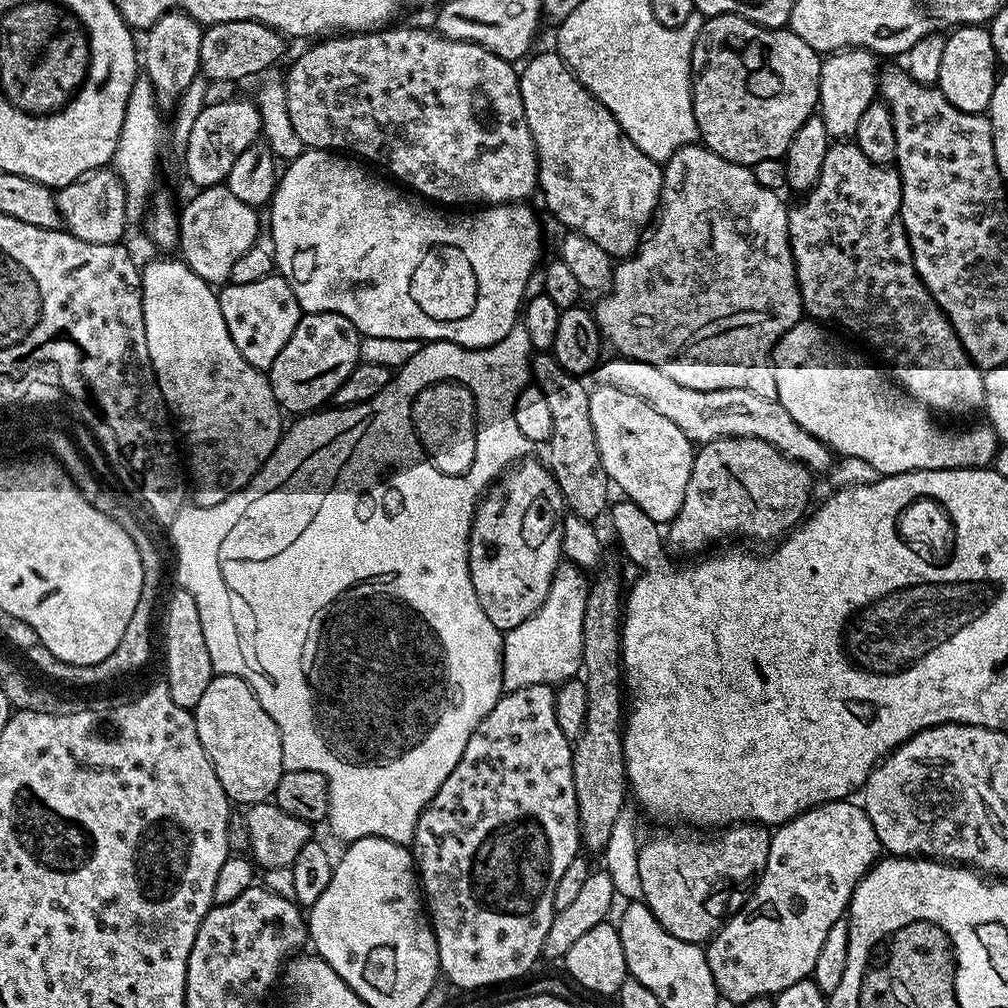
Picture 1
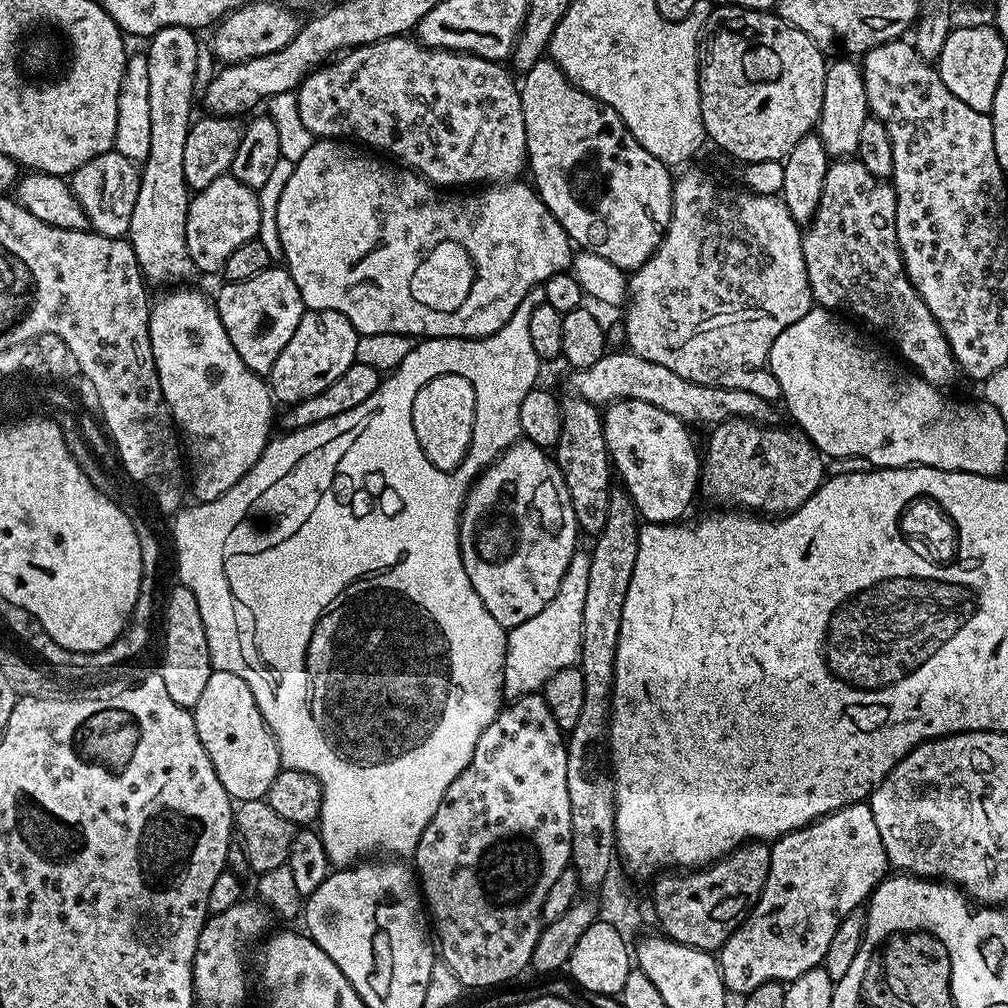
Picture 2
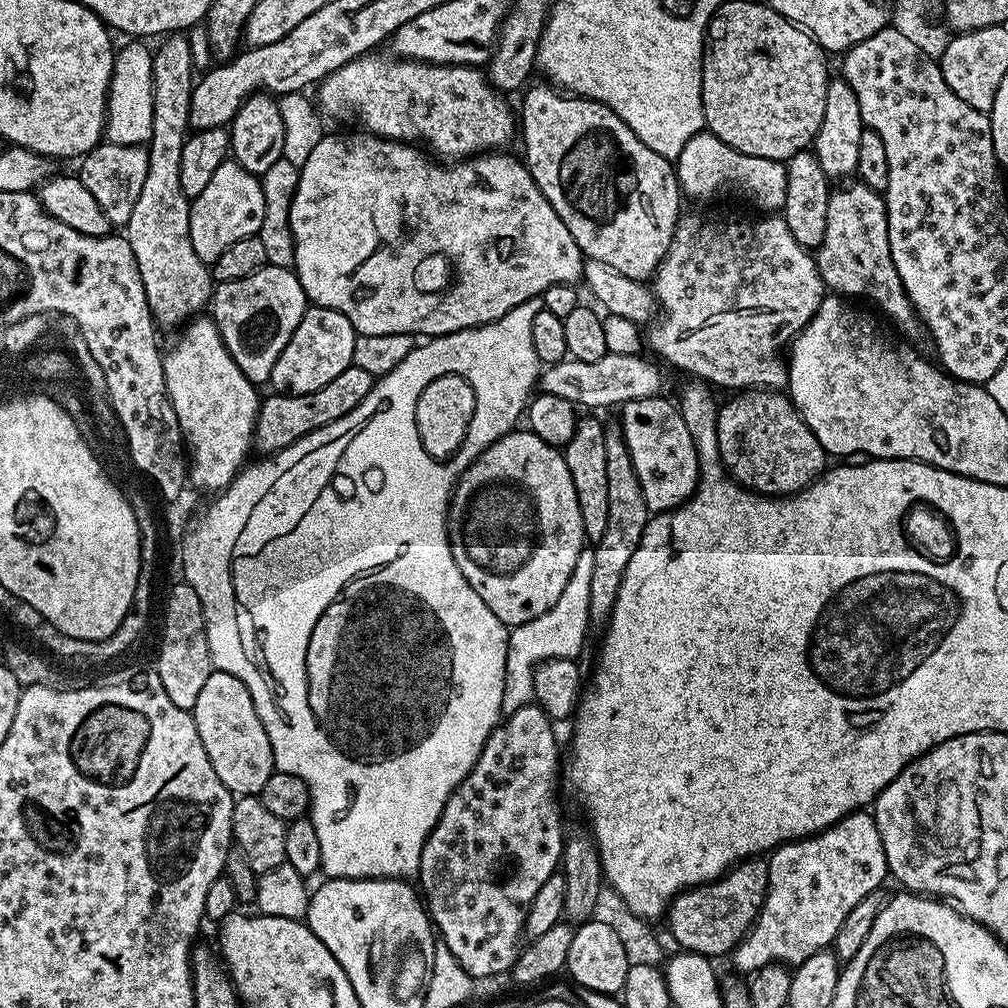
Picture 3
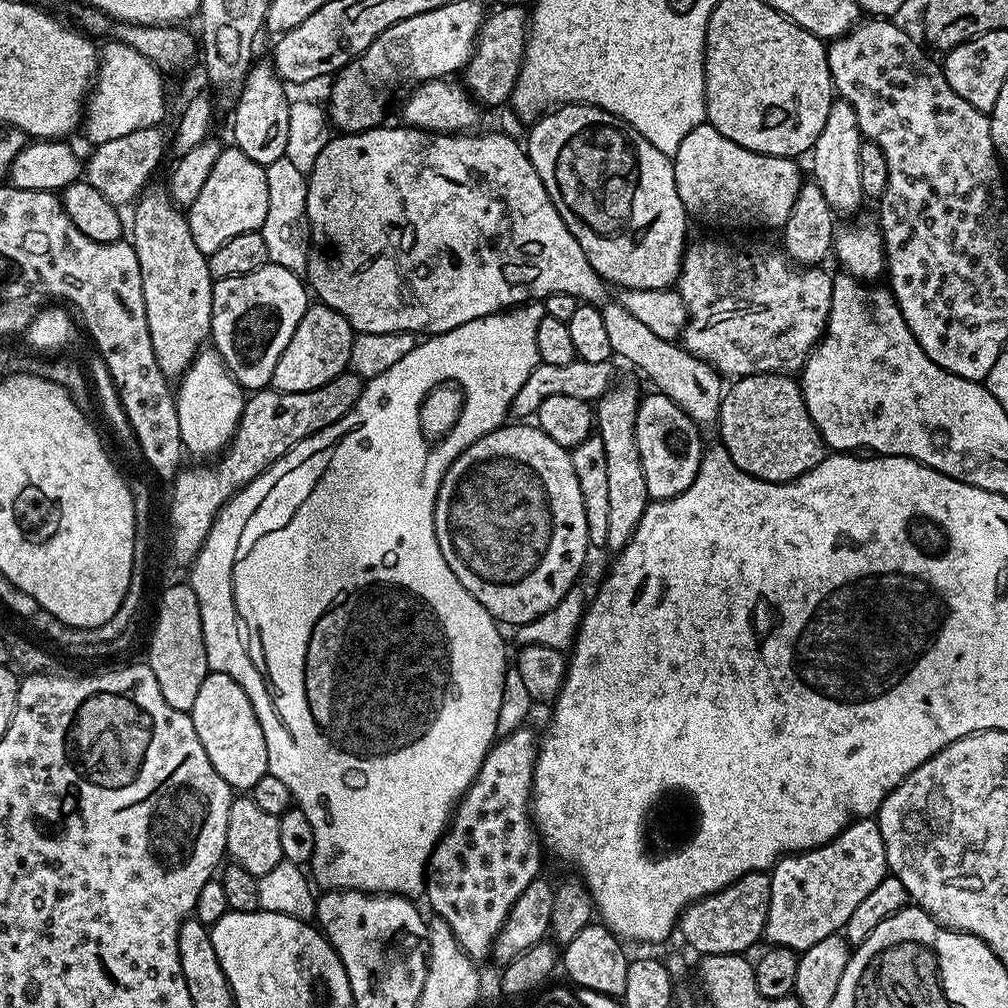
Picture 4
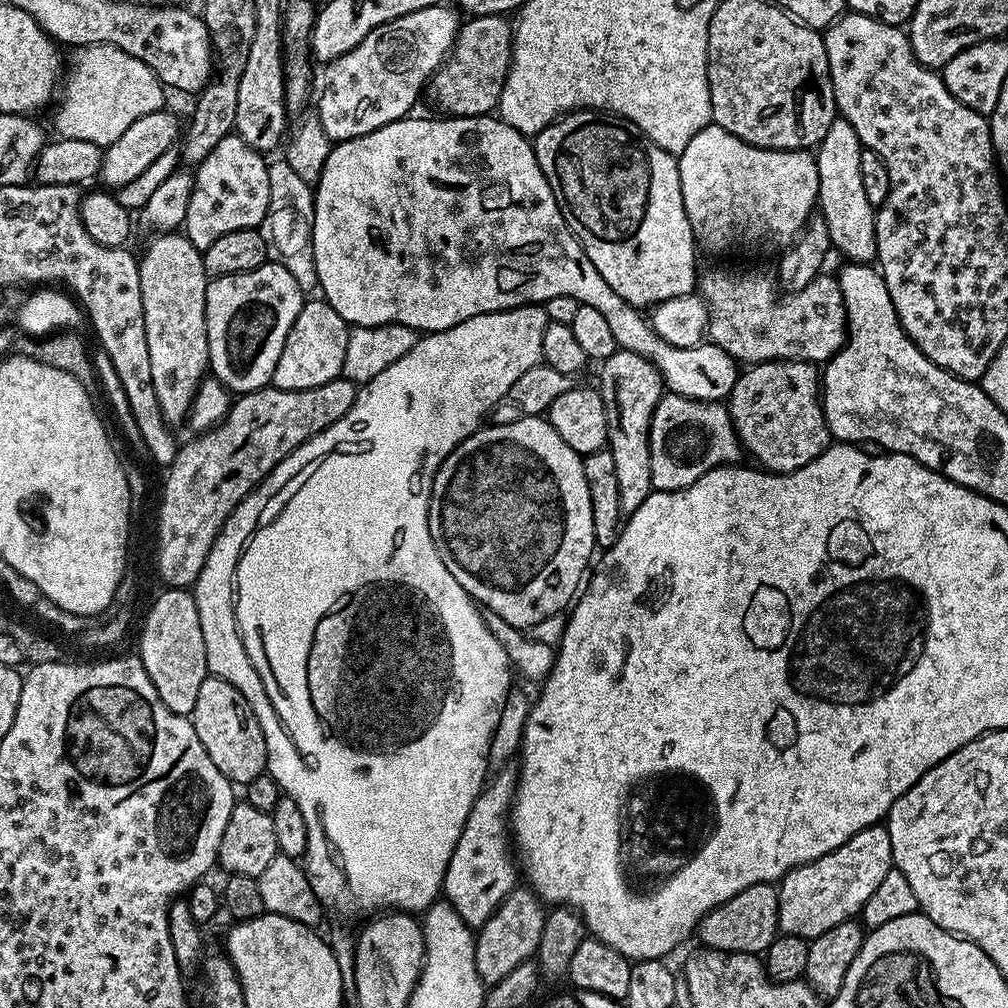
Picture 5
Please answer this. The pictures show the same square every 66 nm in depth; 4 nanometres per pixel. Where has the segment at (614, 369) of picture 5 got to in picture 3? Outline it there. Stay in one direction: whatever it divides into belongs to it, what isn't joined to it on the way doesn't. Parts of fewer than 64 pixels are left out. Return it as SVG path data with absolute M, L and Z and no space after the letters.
M616 426L606 431L606 483L609 492L608 521L602 538L594 545L594 574L591 575L590 587L589 618L593 625L599 626L607 625L612 616L626 566L630 566L630 558L634 558L634 550L638 550L650 519L638 474L634 474L634 462L630 462L630 450L626 450L624 437Z

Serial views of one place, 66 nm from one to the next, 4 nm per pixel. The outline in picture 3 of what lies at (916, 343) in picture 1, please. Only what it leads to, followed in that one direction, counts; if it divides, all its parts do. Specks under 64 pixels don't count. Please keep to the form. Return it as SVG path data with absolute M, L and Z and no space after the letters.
M859 182L835 189L830 206L826 206L826 226L820 247L815 249L814 255L820 277L824 279L824 287L829 293L869 300L905 332L905 337L922 332L920 318L902 286L902 278L898 278L898 270L894 270L894 258L890 258L888 215L881 193Z

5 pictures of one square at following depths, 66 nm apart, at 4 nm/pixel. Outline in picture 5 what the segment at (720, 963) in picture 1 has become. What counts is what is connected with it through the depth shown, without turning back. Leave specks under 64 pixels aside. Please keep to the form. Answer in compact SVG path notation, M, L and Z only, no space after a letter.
M883 823L872 824L854 834L842 846L834 848L830 854L817 856L808 864L801 864L784 873L784 879L779 881L778 891L778 922L779 931L786 936L802 936L815 938L823 932L829 932L834 926L851 921L852 916L863 909L864 904L878 890L878 882L886 878L888 872L893 871L892 851L890 850L890 834Z

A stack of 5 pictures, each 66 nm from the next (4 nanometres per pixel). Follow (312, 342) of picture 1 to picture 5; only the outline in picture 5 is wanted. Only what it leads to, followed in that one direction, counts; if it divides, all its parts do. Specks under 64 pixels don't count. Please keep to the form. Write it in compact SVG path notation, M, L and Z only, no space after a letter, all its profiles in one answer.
M305 299L298 318L294 318L294 326L290 326L290 334L286 334L282 354L278 354L278 366L274 366L271 387L310 390L337 379L344 370L349 331L350 326L342 314L338 314L338 310L334 310L327 300Z

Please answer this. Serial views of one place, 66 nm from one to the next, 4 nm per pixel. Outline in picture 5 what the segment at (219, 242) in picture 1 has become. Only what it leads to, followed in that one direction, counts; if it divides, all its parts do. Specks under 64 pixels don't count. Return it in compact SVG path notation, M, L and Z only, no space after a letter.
M229 134L222 138L201 164L194 168L190 206L186 206L186 218L182 228L188 240L198 249L209 248L222 234L230 234L230 230L246 230L259 228L266 218L266 210L270 202L270 178L268 164L261 153L252 149L240 135Z

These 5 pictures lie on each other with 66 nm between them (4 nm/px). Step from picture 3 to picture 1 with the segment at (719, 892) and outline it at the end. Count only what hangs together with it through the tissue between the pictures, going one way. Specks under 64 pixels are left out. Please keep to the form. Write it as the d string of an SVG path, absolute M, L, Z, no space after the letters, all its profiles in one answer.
M741 822L725 826L699 844L692 836L675 836L668 832L653 840L644 840L638 854L638 878L642 878L643 902L653 912L654 918L682 942L707 945L720 931L720 927L742 907L752 894L760 875L766 870L766 858L770 858L772 832L765 825Z

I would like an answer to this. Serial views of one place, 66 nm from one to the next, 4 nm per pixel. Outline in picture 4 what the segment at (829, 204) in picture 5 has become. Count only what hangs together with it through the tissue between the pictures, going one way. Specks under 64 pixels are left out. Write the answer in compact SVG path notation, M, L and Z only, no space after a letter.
M839 98L833 99L830 115L826 118L826 126L822 126L818 142L814 142L810 159L811 179L822 190L822 194L826 194L826 202L830 202L833 212L837 214L852 212L866 200L858 175L858 146L861 139L858 114L854 114L854 106Z

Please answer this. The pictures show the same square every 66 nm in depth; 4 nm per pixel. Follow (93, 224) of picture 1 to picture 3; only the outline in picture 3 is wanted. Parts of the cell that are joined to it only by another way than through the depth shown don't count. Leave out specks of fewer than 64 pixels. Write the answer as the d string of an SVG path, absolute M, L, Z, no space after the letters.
M101 142L95 148L88 151L88 155L79 161L80 169L78 175L81 182L90 190L98 206L102 208L102 214L114 226L126 226L130 222L130 213L134 211L134 202L138 202L138 194L142 194L142 182L146 182L146 170L148 169L148 150L147 147L139 144L122 146L121 144L110 144Z

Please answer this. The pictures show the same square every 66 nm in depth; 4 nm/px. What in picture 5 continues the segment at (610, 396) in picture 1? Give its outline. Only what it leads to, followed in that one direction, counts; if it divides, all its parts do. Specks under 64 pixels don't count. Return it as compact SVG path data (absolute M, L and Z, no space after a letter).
M673 392L660 397L648 427L652 487L658 492L673 492L690 486L710 470L732 466L742 456L740 439L732 429L732 419L723 403L691 400Z

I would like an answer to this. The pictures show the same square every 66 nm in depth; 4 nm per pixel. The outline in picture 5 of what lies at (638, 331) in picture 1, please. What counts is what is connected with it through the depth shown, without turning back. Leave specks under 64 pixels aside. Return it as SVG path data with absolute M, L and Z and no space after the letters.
M712 268L699 277L698 292L708 306L707 339L748 366L768 360L831 360L846 339L839 279L821 274L810 286L780 300L777 281L769 273L768 276L764 272L743 272L740 268Z

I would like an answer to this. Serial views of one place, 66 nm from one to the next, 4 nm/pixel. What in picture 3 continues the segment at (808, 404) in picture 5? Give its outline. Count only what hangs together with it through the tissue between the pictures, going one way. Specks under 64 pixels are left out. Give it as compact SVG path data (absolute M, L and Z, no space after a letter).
M740 390L733 400L719 405L716 414L716 429L718 430L718 450L728 475L744 488L759 492L761 496L779 498L794 496L803 488L816 481L825 471L830 460L818 438L806 426L800 412L792 405L791 399L780 390Z

